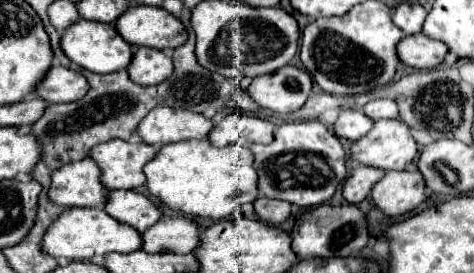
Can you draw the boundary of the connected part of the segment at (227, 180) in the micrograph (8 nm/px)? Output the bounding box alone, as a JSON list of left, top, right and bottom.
[145,141,259,219]

